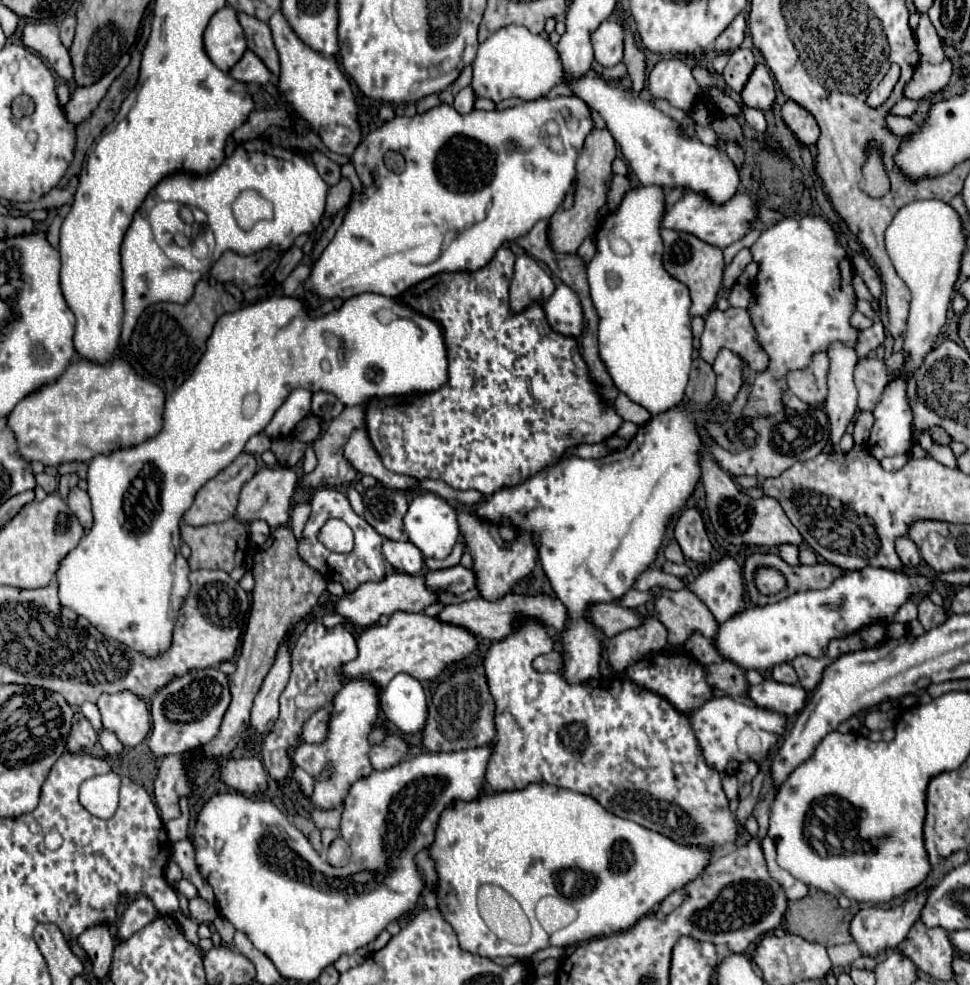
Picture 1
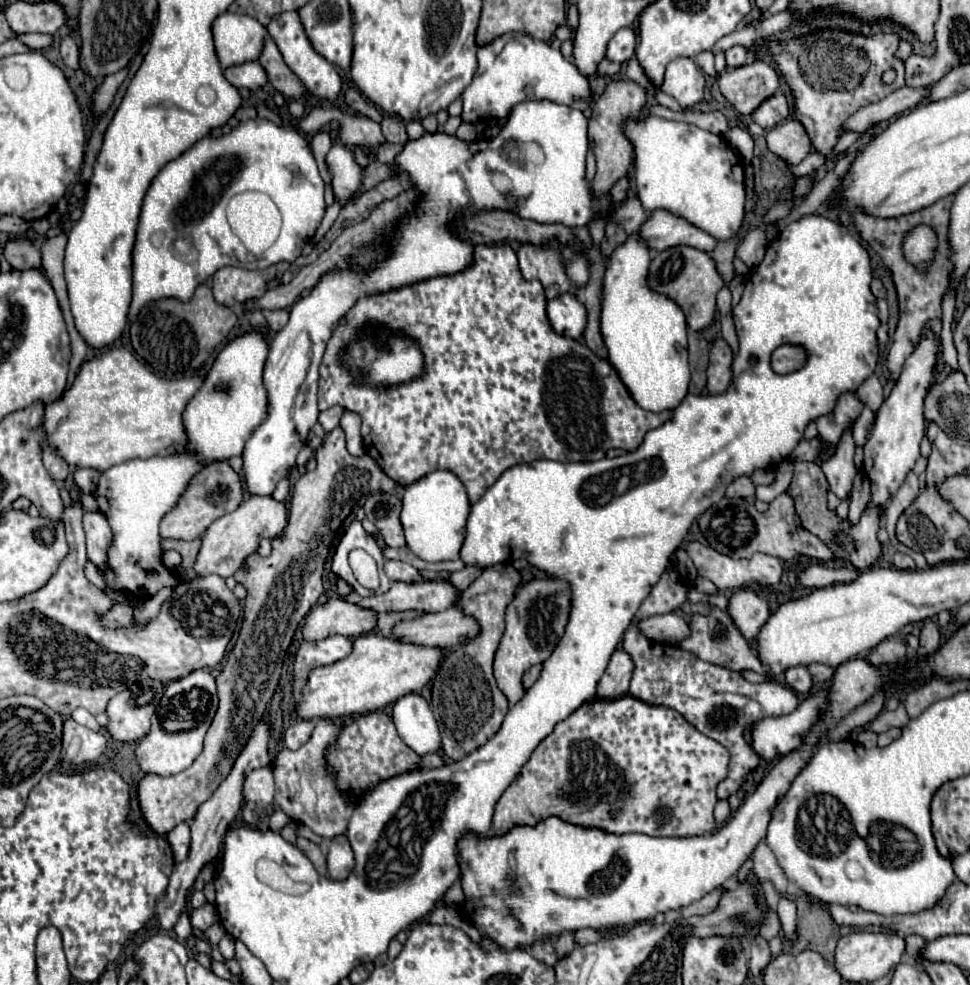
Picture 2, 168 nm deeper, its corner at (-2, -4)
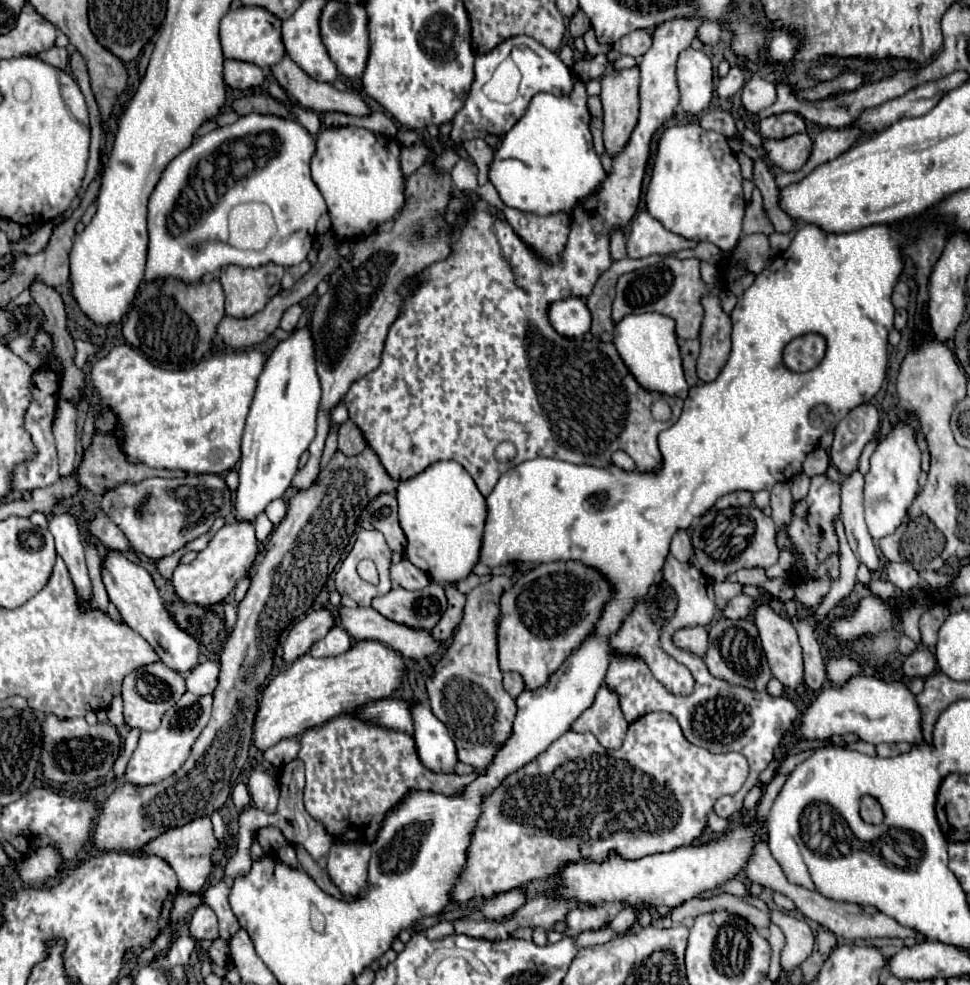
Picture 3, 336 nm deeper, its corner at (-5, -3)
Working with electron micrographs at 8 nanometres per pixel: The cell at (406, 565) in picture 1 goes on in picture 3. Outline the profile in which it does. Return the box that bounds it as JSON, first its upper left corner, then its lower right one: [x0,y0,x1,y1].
[391,558,431,590]

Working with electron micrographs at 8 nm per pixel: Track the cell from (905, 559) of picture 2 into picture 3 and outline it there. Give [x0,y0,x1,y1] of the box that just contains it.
[887,562,921,590]

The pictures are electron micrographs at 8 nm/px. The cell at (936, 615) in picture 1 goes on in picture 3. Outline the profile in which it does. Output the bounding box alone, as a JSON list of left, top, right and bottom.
[903,646,937,678]

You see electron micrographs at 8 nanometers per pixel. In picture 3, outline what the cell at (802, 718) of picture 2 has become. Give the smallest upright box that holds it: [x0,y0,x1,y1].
[795,678,923,744]

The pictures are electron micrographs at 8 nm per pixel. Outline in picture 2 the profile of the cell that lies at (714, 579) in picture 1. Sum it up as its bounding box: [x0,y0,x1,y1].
[728,589,770,643]

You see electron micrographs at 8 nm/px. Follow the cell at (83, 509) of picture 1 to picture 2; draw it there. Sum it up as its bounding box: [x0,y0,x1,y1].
[82,511,110,567]

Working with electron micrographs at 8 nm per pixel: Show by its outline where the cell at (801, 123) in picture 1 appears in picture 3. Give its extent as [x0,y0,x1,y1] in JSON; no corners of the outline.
[763,134,813,172]

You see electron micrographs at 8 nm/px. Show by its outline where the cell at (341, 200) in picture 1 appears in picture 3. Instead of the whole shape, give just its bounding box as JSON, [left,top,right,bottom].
[401,146,431,176]

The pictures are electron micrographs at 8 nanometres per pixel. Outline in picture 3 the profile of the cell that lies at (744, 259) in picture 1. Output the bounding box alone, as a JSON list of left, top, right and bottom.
[777,130,861,186]

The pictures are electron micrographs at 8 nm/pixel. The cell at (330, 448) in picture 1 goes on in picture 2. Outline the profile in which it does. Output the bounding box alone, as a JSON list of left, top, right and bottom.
[138,427,396,835]

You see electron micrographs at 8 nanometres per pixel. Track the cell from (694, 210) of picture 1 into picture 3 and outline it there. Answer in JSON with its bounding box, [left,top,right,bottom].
[625,212,697,258]

